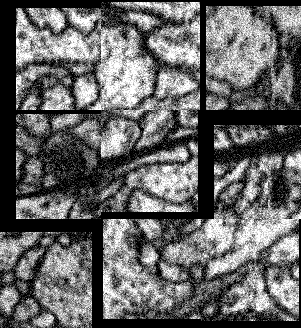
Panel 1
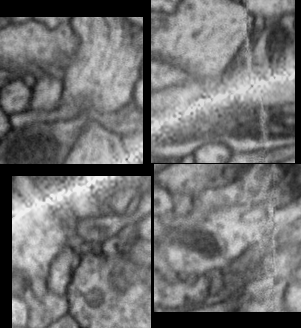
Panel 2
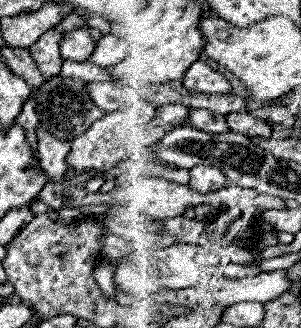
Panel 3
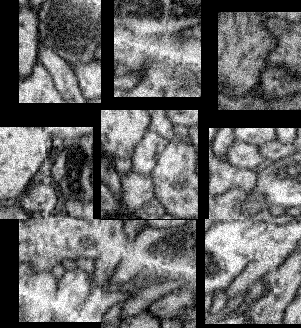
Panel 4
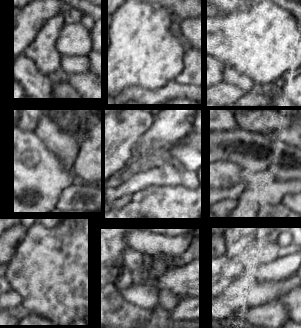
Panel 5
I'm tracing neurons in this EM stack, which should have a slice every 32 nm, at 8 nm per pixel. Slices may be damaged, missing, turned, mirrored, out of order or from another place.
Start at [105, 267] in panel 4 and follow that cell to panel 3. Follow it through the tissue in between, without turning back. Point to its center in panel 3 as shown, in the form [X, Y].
[104, 145]

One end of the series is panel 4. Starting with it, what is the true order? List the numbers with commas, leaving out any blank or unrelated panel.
4, 2, 3, 1, 5

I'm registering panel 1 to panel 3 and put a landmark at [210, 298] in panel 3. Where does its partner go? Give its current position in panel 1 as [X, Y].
[253, 246]

